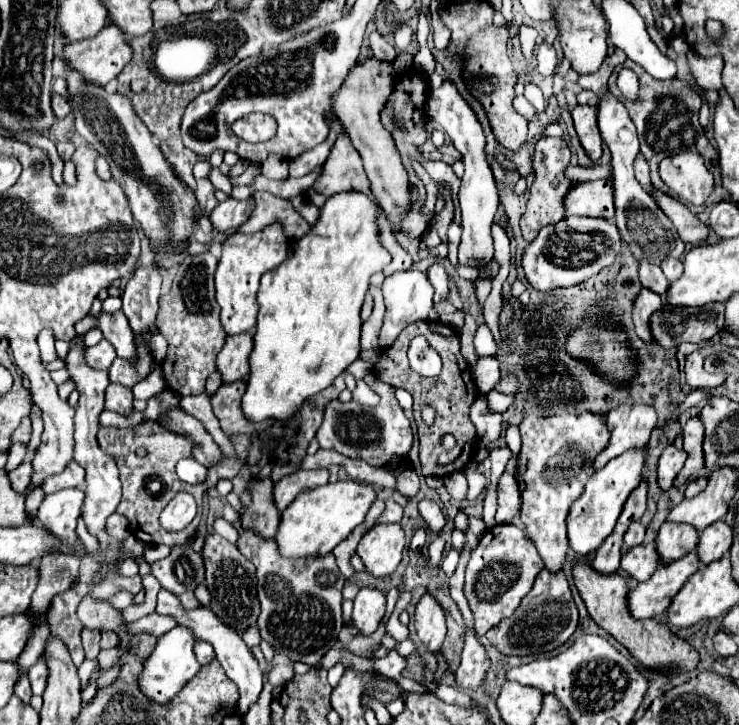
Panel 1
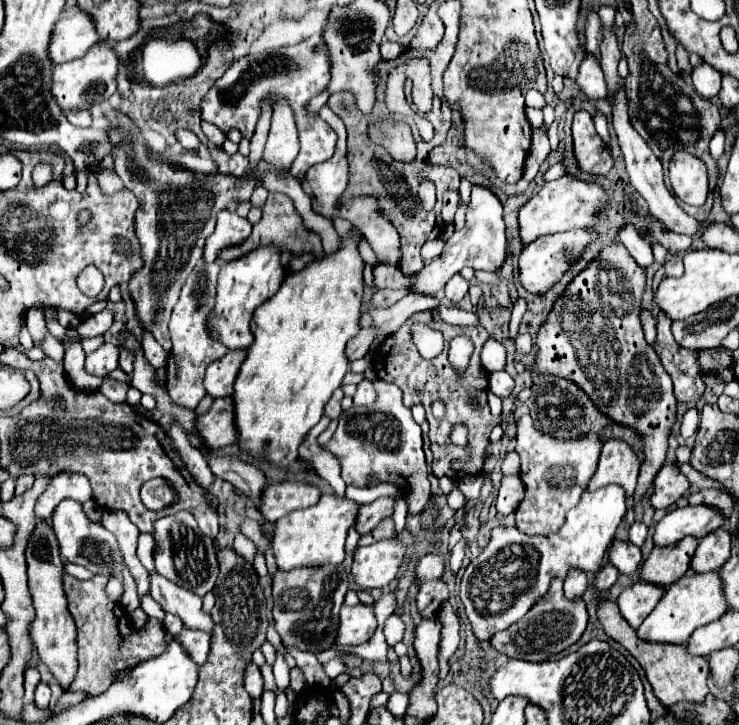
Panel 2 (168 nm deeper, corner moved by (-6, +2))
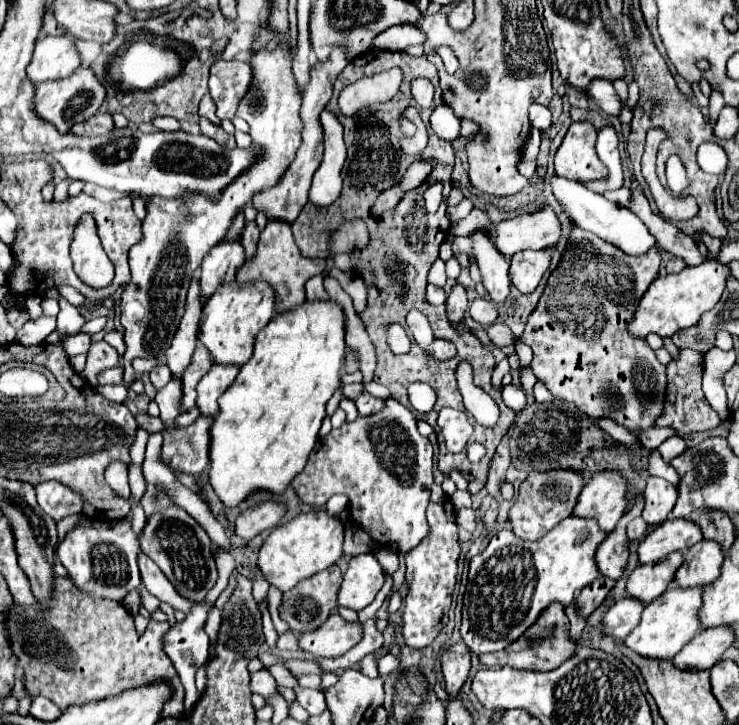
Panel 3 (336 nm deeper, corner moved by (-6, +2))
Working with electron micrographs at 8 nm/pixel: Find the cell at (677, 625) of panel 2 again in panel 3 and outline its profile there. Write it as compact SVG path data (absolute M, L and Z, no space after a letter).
M672 585L662 593L662 597L654 599L650 605L644 607L642 621L640 625L624 639L624 643L644 655L644 657L654 657L654 659L672 659L696 633L702 631L700 625L700 613L702 609L702 587L676 587Z

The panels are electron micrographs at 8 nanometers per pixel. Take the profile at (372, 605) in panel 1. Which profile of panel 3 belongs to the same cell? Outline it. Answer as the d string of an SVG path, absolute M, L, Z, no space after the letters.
M332 613L328 621L316 631L302 633L298 637L300 649L312 653L314 657L338 657L350 651L362 639L362 623L350 623L338 613Z

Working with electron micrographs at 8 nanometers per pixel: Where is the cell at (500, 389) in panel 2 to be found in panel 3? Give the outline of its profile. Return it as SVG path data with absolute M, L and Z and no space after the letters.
M510 383L510 385L504 385L504 387L500 389L500 393L502 393L504 403L506 403L510 409L522 411L522 409L526 407L526 393L522 393L520 387L516 387L516 385Z

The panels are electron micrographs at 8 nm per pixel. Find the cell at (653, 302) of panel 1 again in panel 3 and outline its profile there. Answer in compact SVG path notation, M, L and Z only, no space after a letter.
M680 349L678 357L668 363L668 395L666 395L666 409L662 417L658 419L658 427L672 425L676 429L676 435L686 437L688 433L696 431L708 431L716 425L720 425L720 417L710 407L710 403L704 399L702 393L702 361L704 355L692 349Z

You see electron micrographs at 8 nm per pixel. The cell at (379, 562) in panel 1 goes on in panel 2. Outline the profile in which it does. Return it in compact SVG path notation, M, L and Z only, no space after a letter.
M400 537L382 539L368 547L358 547L352 563L352 577L360 589L382 589L398 573L406 549Z

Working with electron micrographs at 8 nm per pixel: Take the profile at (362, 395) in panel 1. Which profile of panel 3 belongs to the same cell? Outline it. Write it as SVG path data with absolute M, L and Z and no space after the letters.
M362 391L354 403L356 403L360 415L370 415L370 413L376 413L378 409L382 409L382 399L378 399L366 391Z

